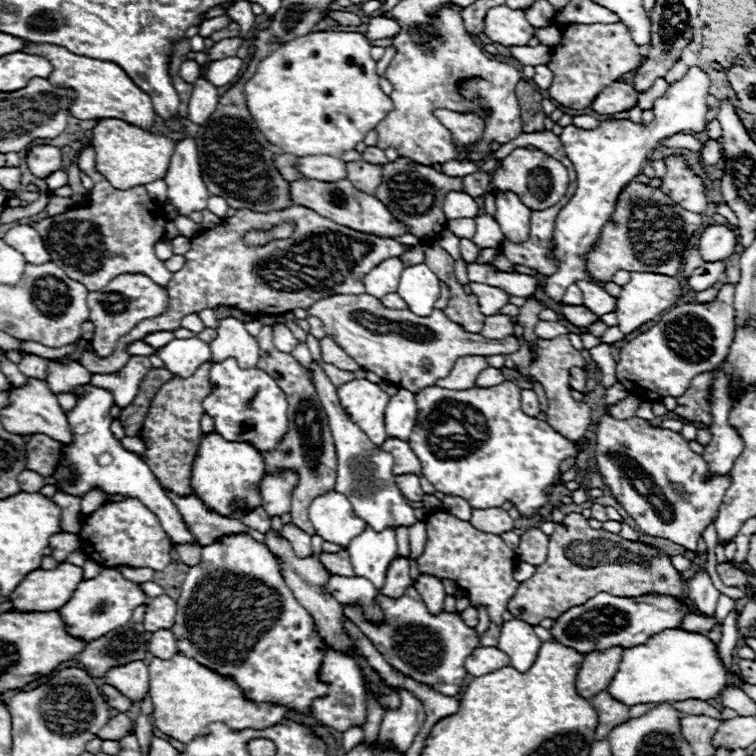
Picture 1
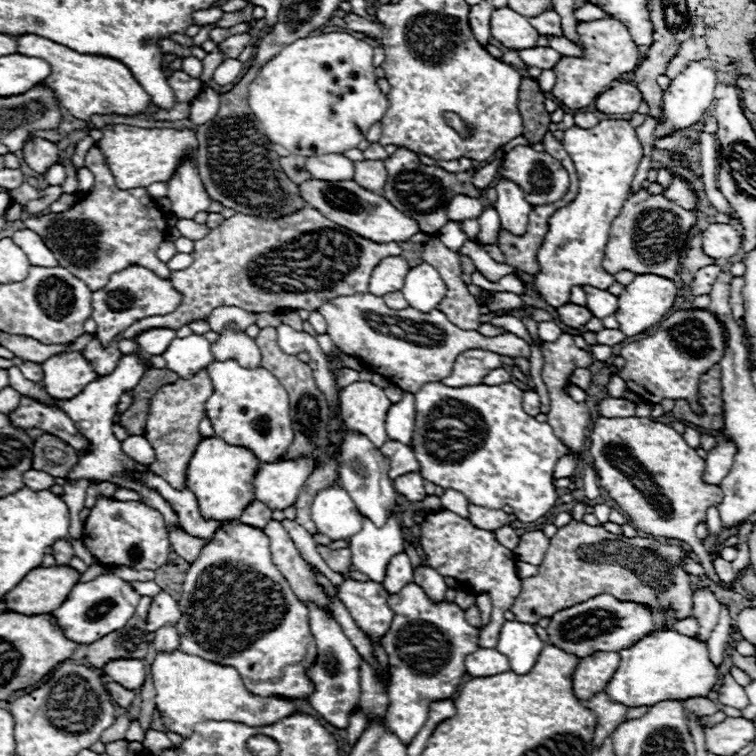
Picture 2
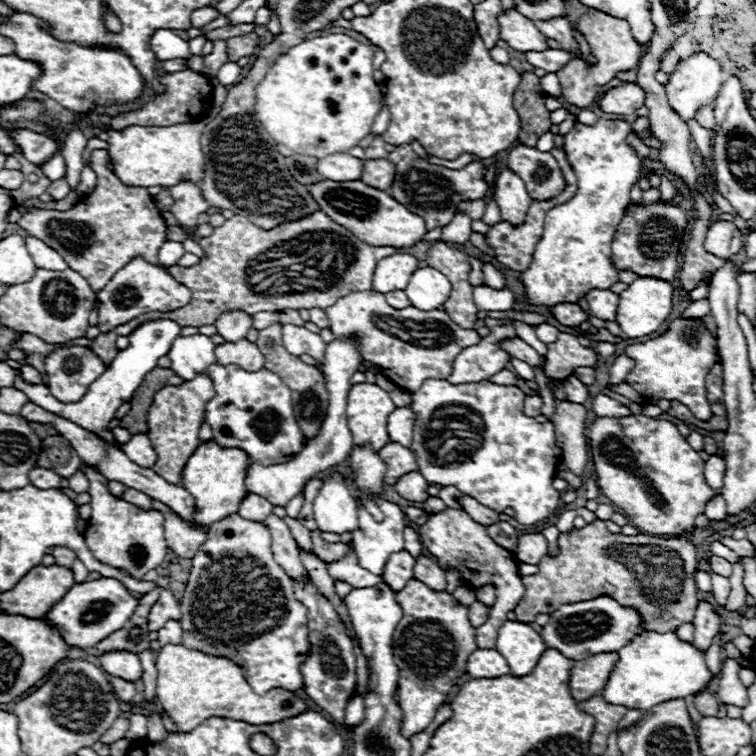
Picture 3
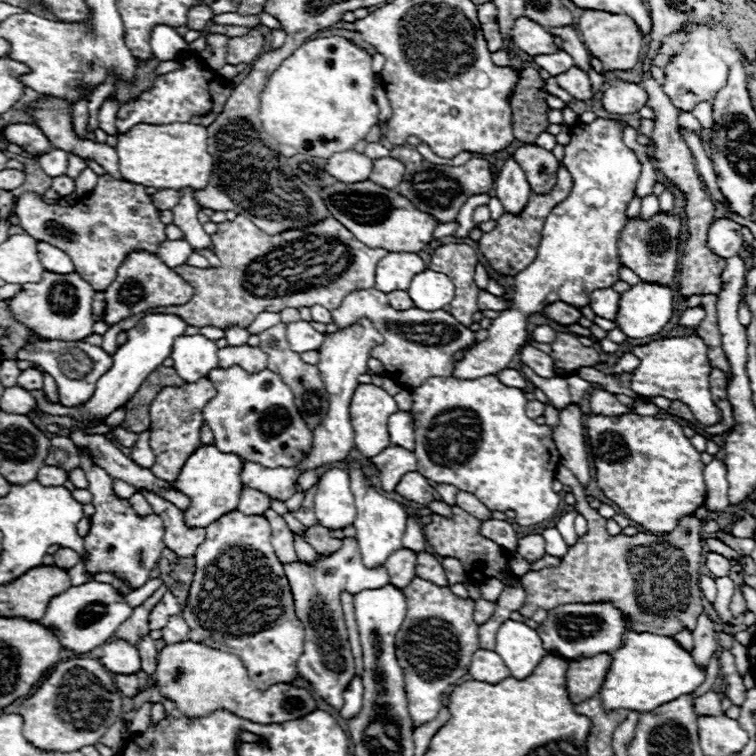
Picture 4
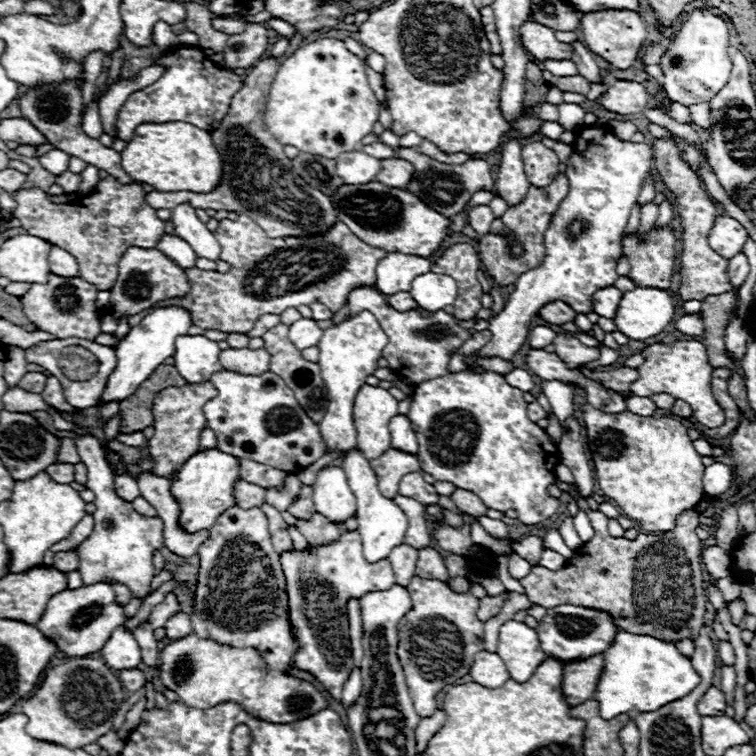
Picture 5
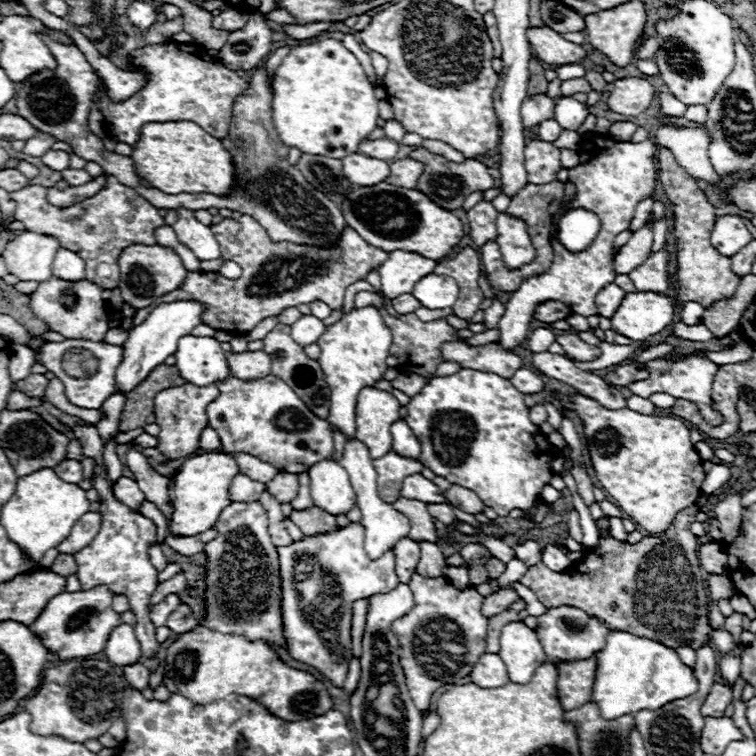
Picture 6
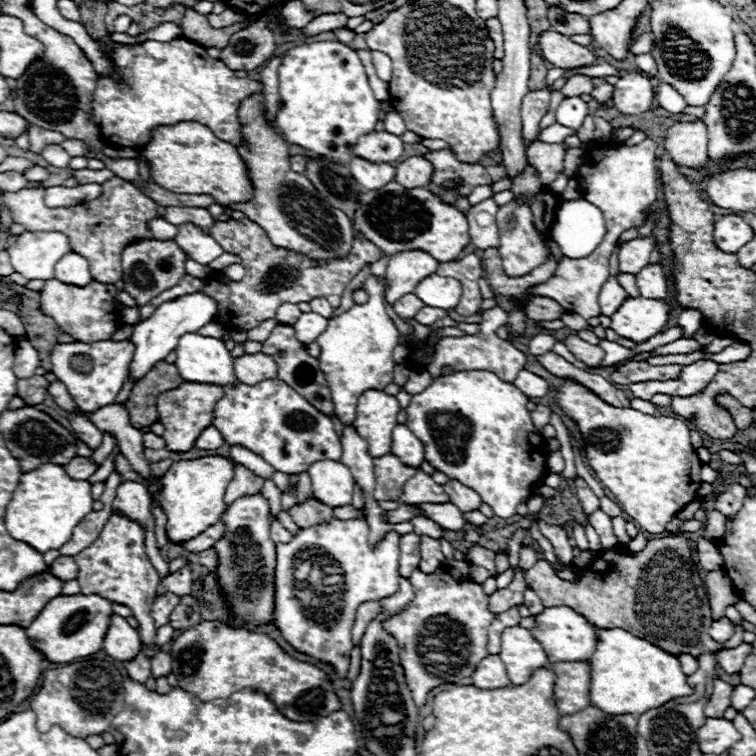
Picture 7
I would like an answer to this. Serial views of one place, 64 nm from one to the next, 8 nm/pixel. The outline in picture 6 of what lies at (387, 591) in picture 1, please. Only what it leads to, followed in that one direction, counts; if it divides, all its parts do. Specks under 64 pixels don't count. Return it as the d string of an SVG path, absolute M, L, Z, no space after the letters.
M408 536L396 542L394 552L396 552L396 574L400 582L410 582L410 576L414 574L414 544L416 544L416 562L420 560L420 544Z

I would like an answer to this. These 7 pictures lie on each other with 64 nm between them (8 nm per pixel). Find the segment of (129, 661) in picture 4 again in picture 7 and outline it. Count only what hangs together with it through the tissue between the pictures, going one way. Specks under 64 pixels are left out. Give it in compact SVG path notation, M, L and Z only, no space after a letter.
M112 614L110 618L110 626L108 632L104 636L104 650L106 654L110 654L114 660L130 660L132 656L136 656L136 628L132 628L126 618Z

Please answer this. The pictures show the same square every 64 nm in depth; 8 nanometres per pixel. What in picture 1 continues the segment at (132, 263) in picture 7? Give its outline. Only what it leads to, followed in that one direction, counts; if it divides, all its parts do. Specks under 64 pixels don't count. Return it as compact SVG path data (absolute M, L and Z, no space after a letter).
M120 274L114 280L108 282L98 292L90 292L88 296L88 308L90 308L90 322L94 322L94 338L90 340L96 348L98 356L112 354L112 348L116 346L116 340L124 336L124 332L130 332L140 320L158 316L166 312L168 308L168 290L164 286L158 286L152 278L146 274Z

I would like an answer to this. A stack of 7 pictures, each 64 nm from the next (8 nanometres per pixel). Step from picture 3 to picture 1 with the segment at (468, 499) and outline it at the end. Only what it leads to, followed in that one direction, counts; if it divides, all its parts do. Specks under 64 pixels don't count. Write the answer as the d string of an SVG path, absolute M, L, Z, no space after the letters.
M474 508L470 524L480 528L482 532L496 532L496 534L514 530L514 520L502 508L486 508L486 510Z

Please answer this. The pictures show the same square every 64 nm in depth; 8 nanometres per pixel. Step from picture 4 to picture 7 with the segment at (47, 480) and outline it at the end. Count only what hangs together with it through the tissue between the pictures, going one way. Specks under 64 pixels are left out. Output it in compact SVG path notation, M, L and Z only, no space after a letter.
M78 456L78 458L70 460L68 464L64 464L64 468L66 468L66 472L68 472L70 476L76 476L76 480L86 480L88 476L92 476L92 474L98 470L98 464L92 462L90 458Z

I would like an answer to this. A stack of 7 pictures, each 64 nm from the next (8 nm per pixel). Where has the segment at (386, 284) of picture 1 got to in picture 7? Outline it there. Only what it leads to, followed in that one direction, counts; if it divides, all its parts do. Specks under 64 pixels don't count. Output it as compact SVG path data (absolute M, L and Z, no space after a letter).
M406 250L394 254L386 268L386 278L390 280L390 290L386 298L388 304L392 306L400 296L414 292L416 284L424 280L424 276L436 272L436 268L438 260L424 250Z

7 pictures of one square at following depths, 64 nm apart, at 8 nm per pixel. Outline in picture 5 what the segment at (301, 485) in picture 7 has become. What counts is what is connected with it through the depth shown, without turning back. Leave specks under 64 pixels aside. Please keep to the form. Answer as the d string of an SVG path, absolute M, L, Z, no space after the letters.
M302 485L300 494L296 498L296 502L292 502L288 506L288 512L296 518L304 518L304 516L312 516L314 512L314 504L312 504L312 488L311 486Z

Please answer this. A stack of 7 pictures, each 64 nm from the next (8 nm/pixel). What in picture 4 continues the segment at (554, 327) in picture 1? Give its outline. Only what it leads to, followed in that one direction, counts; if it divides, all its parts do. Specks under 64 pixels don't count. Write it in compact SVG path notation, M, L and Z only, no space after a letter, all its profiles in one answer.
M536 326L536 328L532 330L530 338L532 338L532 340L536 340L536 342L550 344L550 342L554 342L554 338L556 338L556 332L554 332L550 326Z

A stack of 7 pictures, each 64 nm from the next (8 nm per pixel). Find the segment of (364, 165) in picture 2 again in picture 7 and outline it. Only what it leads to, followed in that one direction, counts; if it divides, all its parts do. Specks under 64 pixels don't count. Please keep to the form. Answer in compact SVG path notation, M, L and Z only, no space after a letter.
M410 156L404 162L396 164L396 182L406 188L428 186L432 178L432 164L424 156Z

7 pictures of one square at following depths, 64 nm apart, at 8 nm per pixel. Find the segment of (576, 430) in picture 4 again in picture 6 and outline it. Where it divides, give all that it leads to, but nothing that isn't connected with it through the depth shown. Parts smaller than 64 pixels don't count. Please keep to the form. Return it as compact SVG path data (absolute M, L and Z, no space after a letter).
M572 466L572 474L574 474L574 480L576 480L576 486L578 486L578 494L582 496L582 500L586 502L586 506L592 506L596 502L594 494L592 494L592 480L588 476L588 472L584 468L578 468L578 466Z

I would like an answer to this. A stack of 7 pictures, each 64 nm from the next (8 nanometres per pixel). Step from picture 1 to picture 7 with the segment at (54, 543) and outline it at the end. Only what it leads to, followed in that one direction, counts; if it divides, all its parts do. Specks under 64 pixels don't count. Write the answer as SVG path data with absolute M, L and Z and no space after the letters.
M58 556L58 558L50 564L48 572L50 572L52 576L60 578L62 582L68 582L68 580L76 580L76 578L78 578L78 566L76 566L74 558L70 558L70 556Z

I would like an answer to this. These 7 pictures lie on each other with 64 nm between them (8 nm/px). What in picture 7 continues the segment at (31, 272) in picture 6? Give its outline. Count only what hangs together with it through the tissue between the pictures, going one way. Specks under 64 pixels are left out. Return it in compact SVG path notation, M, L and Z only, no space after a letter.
M24 232L8 246L12 266L16 268L18 274L22 274L28 280L50 280L50 278L54 278L56 262L68 252L72 252L70 238L64 236L62 232Z

